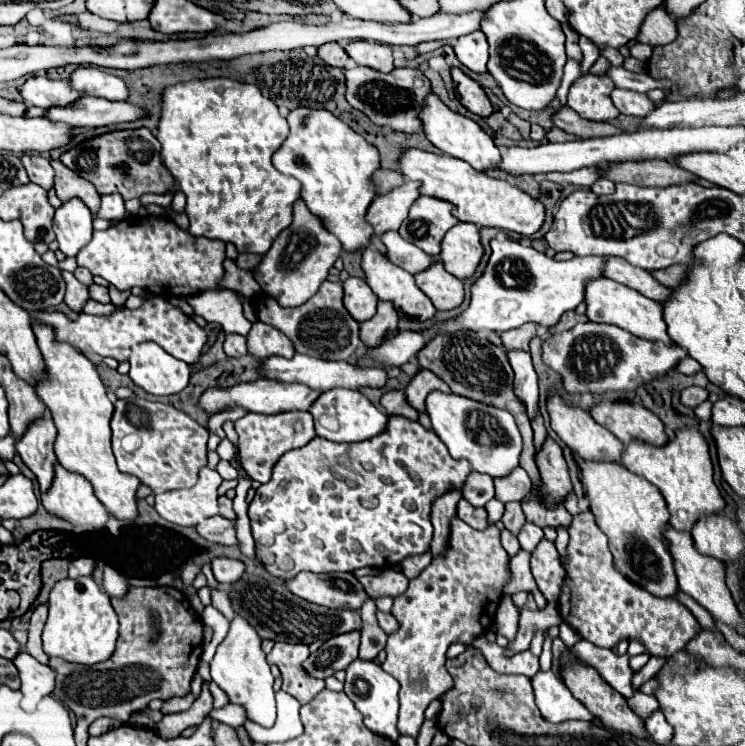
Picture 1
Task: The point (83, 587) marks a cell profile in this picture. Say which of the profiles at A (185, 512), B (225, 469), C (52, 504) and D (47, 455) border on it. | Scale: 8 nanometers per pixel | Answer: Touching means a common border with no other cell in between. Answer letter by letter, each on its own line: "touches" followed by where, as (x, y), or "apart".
A: apart
B: apart
C: apart
D: apart

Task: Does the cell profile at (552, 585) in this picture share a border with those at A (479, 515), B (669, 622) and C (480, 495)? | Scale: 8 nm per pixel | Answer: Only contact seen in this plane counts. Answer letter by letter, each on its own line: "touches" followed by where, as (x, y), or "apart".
A: apart
B: touches (562, 580)
C: apart

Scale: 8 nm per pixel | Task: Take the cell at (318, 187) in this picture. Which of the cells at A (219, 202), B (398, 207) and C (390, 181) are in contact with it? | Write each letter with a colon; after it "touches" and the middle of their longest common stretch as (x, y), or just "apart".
A: touches (279, 170)
B: touches (365, 215)
C: touches (374, 181)

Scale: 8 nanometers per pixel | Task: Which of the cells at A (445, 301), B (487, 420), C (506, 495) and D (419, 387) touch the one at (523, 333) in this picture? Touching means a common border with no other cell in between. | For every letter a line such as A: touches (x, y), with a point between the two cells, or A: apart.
A: apart
B: apart
C: apart
D: apart

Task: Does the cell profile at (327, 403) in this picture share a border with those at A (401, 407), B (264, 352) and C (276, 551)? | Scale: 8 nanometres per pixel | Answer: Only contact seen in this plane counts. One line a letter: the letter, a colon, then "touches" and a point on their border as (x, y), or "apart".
A: touches (383, 411)
B: apart
C: touches (357, 441)

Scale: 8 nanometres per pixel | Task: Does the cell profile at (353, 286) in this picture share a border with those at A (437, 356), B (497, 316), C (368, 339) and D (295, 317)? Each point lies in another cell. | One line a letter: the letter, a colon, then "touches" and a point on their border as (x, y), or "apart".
A: apart
B: apart
C: touches (373, 315)
D: touches (345, 307)

